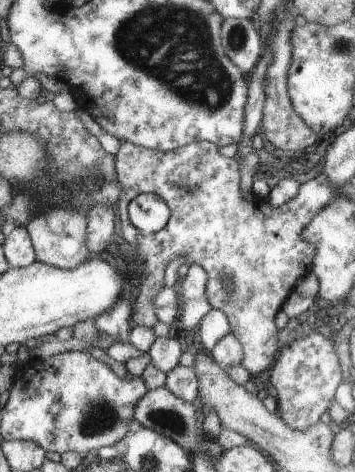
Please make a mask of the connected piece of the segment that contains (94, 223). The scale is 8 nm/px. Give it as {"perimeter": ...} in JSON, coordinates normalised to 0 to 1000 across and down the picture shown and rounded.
{"perimeter":[[[262,434],[242,449],[239,521],[251,542],[273,542],[307,517],[318,492],[321,445],[307,434]]]}

